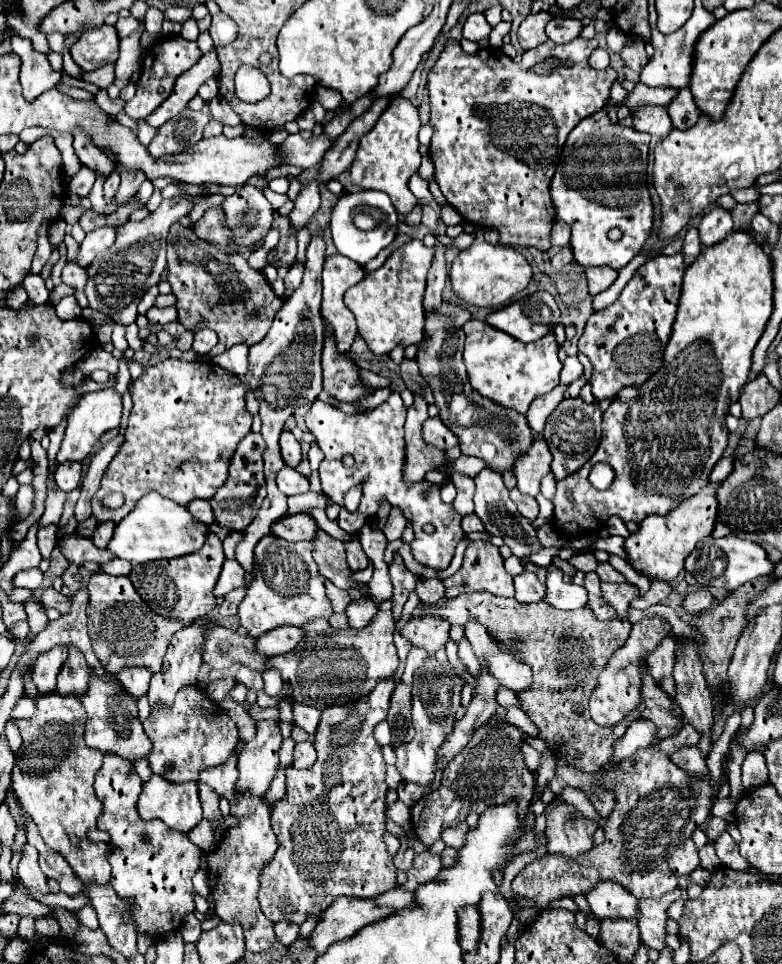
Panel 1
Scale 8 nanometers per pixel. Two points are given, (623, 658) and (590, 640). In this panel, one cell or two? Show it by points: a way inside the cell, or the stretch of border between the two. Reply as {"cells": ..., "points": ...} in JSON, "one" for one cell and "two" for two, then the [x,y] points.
{"cells":"two","points":[[589,702],[592,691],[596,688],[600,671],[604,669],[608,659],[620,647],[625,645],[630,636],[632,624]]}

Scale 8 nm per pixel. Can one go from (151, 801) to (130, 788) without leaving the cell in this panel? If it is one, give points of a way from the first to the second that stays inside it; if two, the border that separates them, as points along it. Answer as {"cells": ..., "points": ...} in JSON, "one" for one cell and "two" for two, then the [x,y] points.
{"cells":"two","points":[[143,782],[142,792],[137,802],[137,810],[140,817],[144,821],[163,821],[170,829],[188,834]]}

